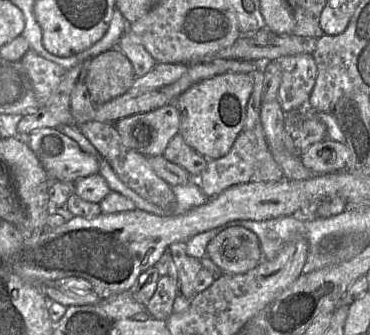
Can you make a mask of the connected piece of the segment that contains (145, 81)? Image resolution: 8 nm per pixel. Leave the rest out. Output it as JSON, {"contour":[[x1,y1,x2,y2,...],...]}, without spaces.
{"contour":[[157,63,148,73,135,78,128,91,142,94,177,81,187,72,188,64]]}

